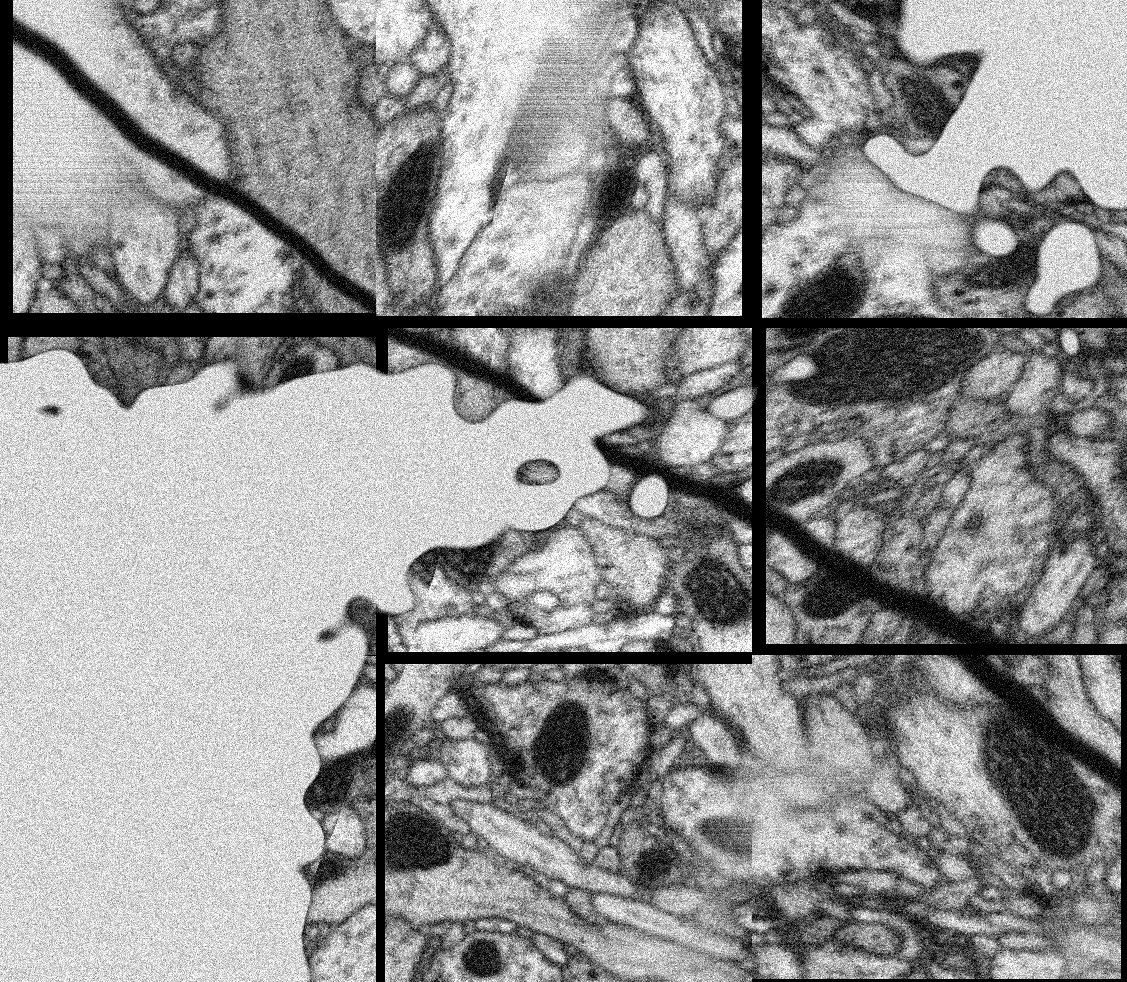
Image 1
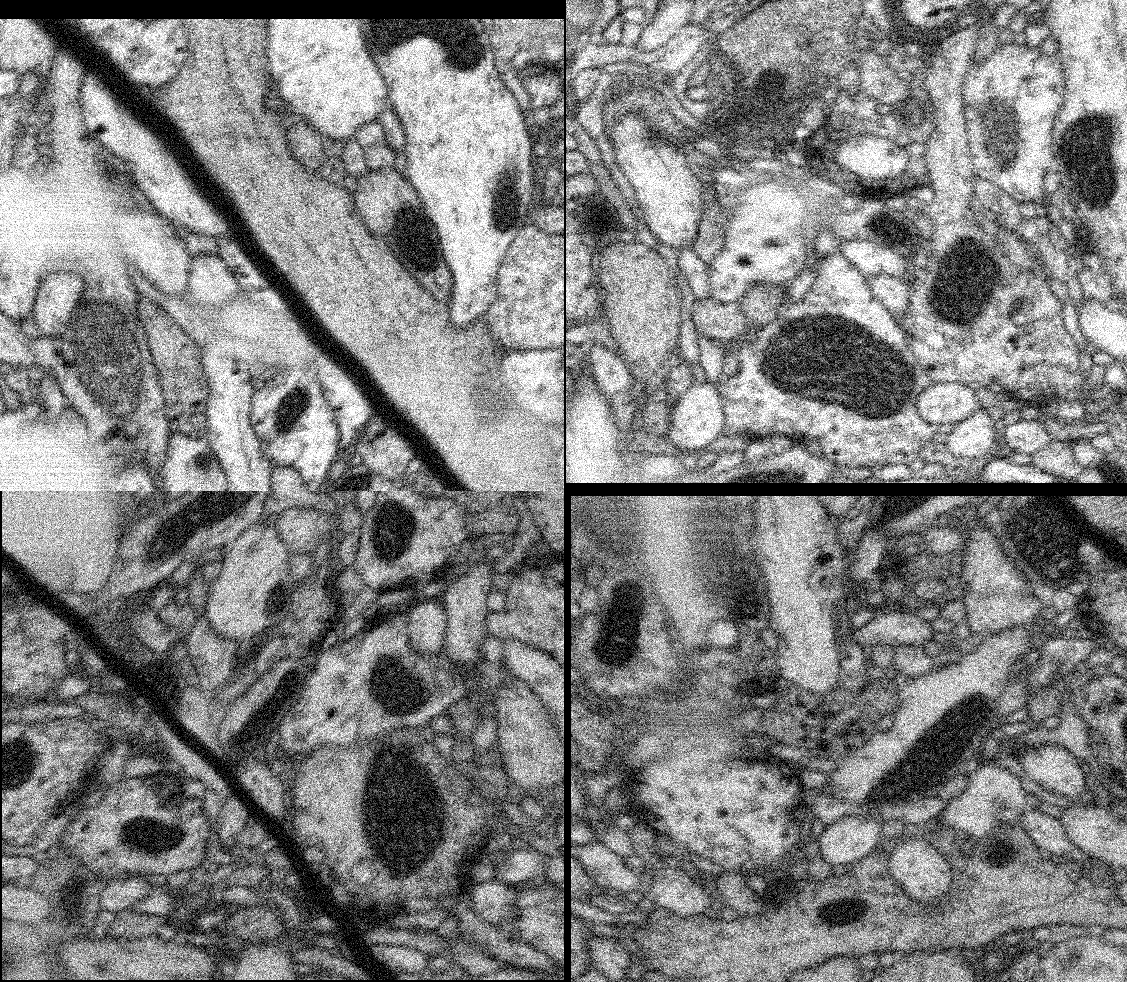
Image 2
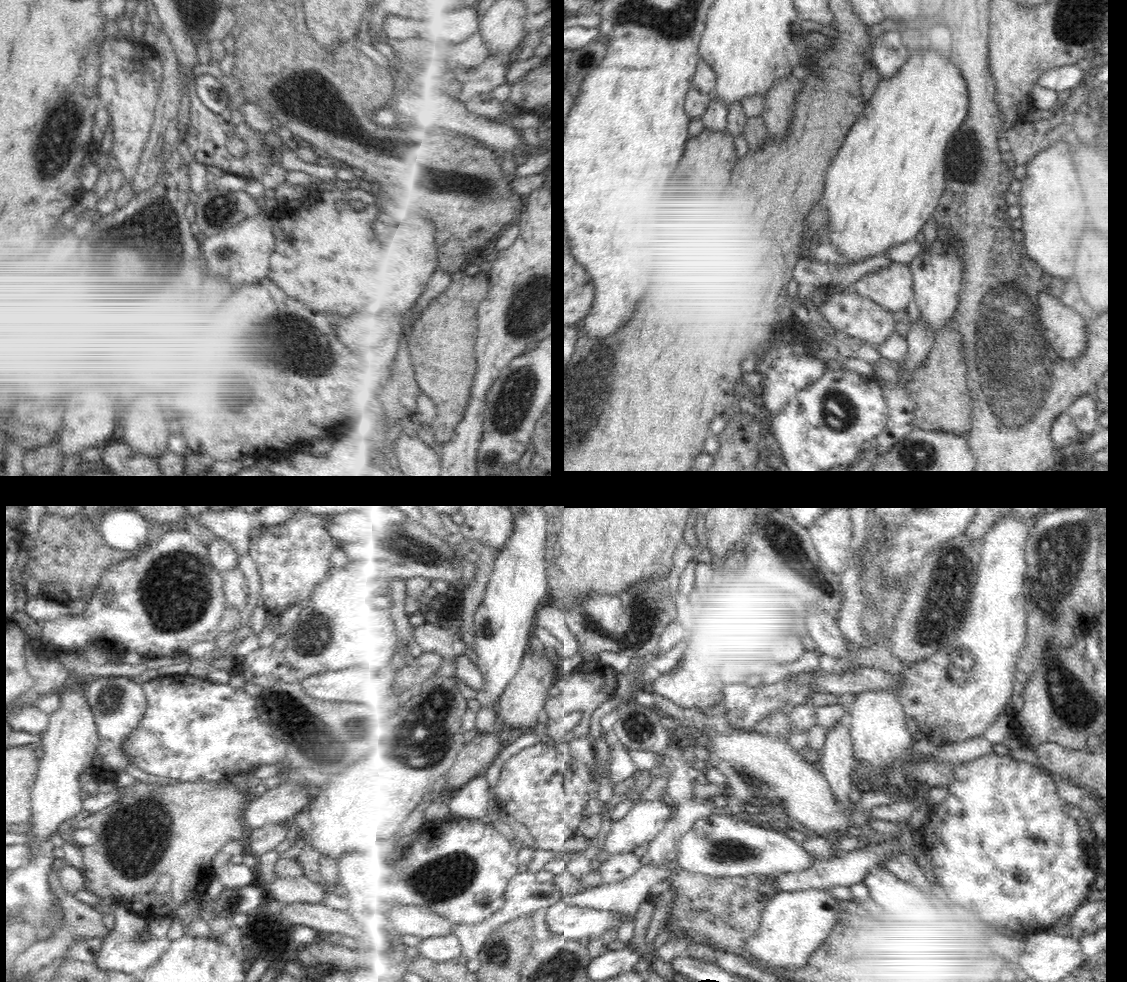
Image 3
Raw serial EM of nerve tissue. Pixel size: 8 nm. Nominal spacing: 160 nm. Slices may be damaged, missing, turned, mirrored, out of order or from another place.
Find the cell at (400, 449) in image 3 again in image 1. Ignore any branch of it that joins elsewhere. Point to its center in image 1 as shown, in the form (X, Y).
(692, 436)

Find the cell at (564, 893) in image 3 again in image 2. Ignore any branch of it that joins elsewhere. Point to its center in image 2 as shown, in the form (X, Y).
(15, 868)

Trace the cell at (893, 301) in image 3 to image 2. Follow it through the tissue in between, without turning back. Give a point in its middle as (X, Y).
(213, 284)

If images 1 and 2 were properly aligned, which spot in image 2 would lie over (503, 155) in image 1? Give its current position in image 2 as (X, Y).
(484, 192)

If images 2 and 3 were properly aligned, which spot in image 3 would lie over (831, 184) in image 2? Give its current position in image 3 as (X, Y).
(275, 176)

